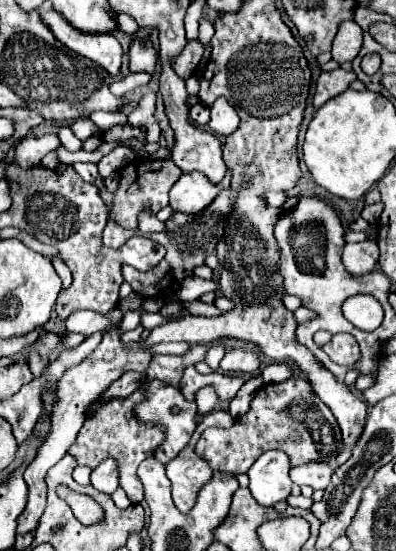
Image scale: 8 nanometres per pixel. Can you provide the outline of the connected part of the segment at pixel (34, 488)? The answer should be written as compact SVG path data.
M140 307L138 311L128 311L124 314L121 328L105 333L100 347L86 357L82 363L78 363L76 367L68 369L62 379L58 381L58 399L54 405L54 415L52 415L52 429L46 437L46 441L42 443L42 447L38 449L36 459L26 467L24 471L24 481L28 483L28 505L22 511L22 515L18 517L18 533L32 533L38 527L38 521L44 513L46 507L46 483L44 477L48 473L50 467L54 467L68 451L68 447L74 443L78 431L82 429L82 423L86 419L86 411L88 407L110 387L110 383L114 383L116 379L120 379L126 371L146 371L148 363L152 359L152 351L144 349L144 345L140 349L126 349L126 345L122 343L120 335L123 332L136 328L140 323L140 315L144 309Z

